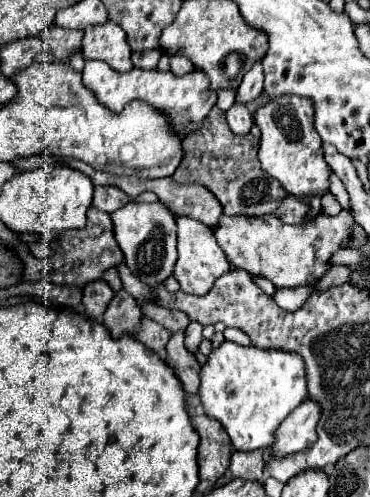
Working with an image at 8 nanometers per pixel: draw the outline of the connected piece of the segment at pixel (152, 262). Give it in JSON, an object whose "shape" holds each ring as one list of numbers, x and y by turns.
{"shape":[[128,202,118,212,112,212,112,220,114,220,114,236,124,252,124,262,134,276,138,276,148,286,158,286,168,276,172,276,174,264,178,260,176,218,164,204]]}

